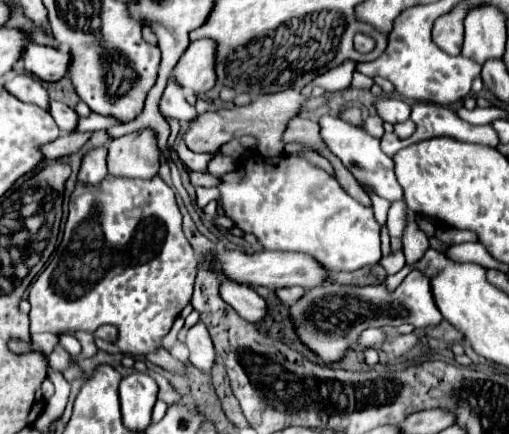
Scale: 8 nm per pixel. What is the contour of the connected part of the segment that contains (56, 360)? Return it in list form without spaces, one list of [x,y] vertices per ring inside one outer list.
[[[57,345],[57,347],[53,349],[53,353],[49,355],[49,365],[51,365],[51,369],[55,369],[55,371],[65,371],[65,369],[69,367],[69,355],[67,355],[67,351]]]

